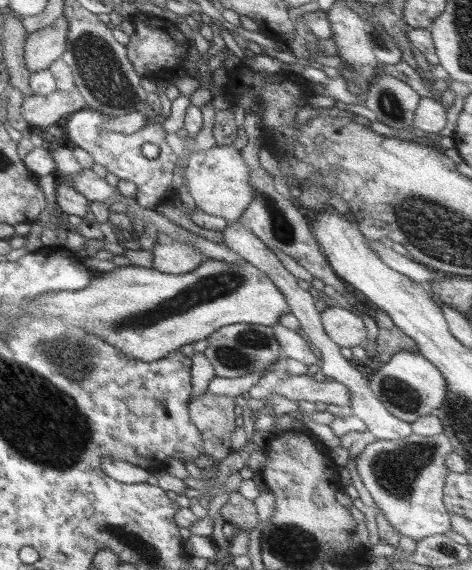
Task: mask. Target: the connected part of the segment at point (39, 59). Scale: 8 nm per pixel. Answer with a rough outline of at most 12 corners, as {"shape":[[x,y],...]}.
{"shape":[[66,18],[24,38],[22,62],[32,76],[64,52]]}

